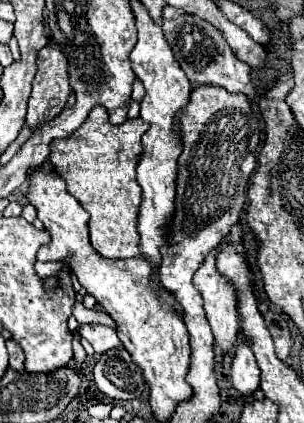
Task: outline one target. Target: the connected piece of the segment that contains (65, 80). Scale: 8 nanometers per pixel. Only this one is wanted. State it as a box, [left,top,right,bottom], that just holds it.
[27,47,71,129]

